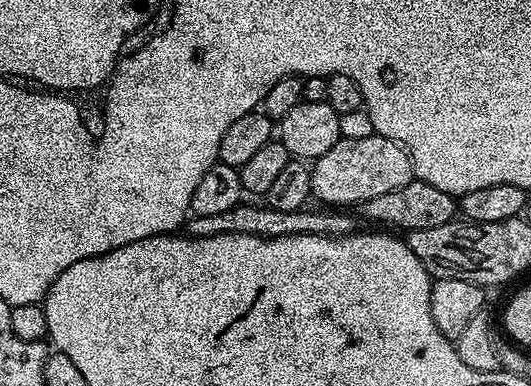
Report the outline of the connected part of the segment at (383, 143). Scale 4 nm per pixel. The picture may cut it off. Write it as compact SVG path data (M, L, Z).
M378 134L363 136L359 140L341 137L331 152L319 156L312 163L312 197L333 208L349 208L352 202L360 204L375 196L383 196L383 192L403 188L403 184L414 181L414 178L409 152L398 142Z

